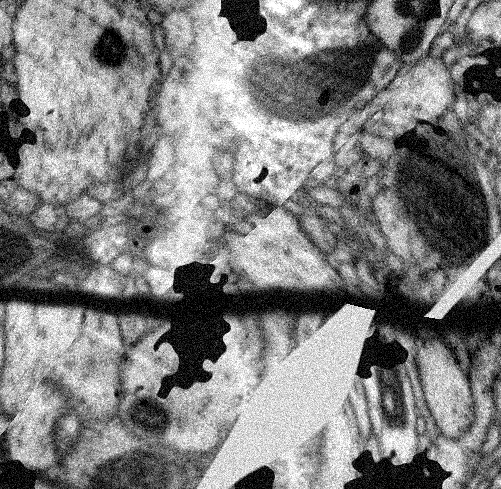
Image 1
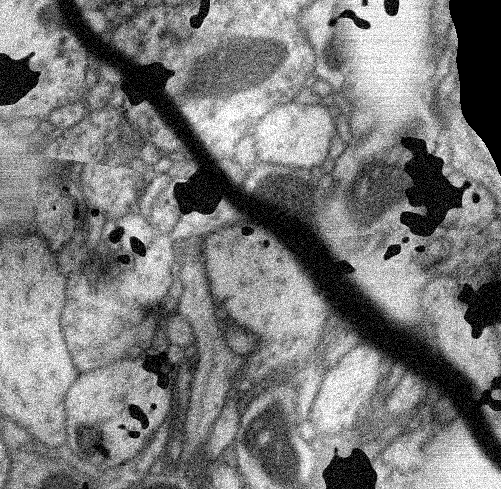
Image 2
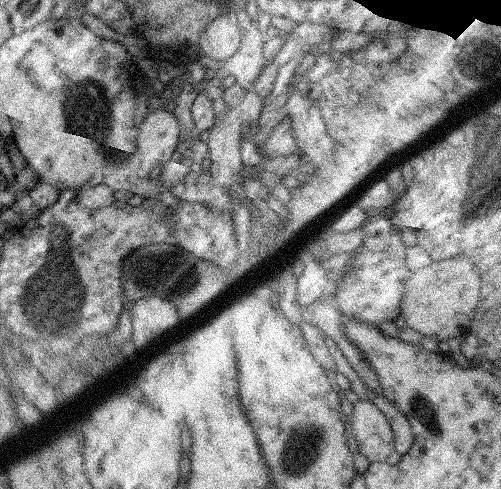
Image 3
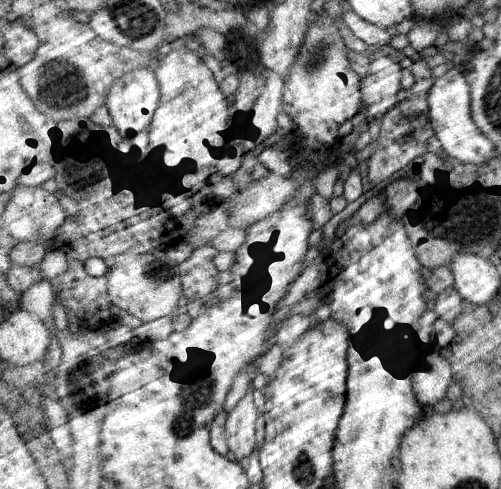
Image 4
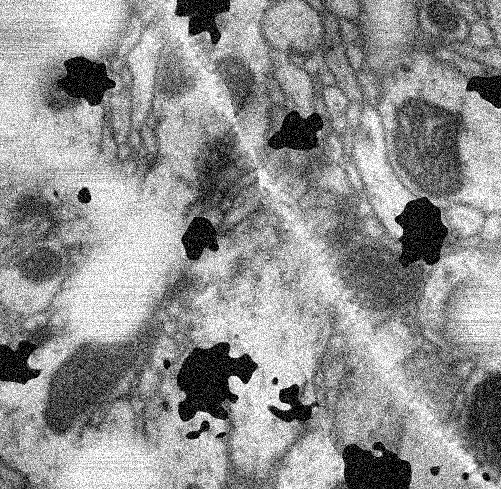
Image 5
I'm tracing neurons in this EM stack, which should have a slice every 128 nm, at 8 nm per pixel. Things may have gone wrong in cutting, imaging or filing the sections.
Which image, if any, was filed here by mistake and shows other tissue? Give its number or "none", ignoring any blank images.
none

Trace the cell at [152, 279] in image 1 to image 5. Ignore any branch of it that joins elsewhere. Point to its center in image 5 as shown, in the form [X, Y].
[391, 343]

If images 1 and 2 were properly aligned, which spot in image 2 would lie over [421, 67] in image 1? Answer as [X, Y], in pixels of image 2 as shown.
[302, 111]

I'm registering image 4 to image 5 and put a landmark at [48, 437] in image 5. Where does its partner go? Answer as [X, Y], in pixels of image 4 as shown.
[175, 447]

